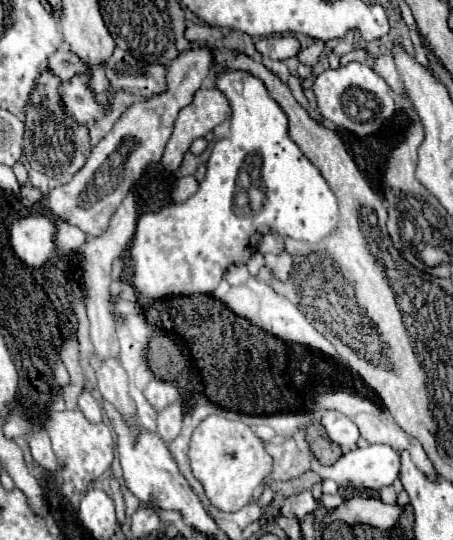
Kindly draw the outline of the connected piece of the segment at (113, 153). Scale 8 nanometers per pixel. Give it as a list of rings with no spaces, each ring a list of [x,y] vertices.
[[[205,46],[187,50],[179,54],[173,64],[167,68],[167,88],[151,98],[131,104],[121,118],[115,122],[111,132],[99,140],[91,150],[85,166],[73,176],[69,184],[53,188],[49,194],[49,210],[55,216],[61,216],[69,224],[81,228],[87,236],[101,236],[115,210],[129,194],[135,180],[141,178],[143,170],[151,162],[159,162],[163,150],[173,134],[173,124],[179,114],[179,108],[191,104],[195,90],[201,82],[213,74],[213,56]]]

